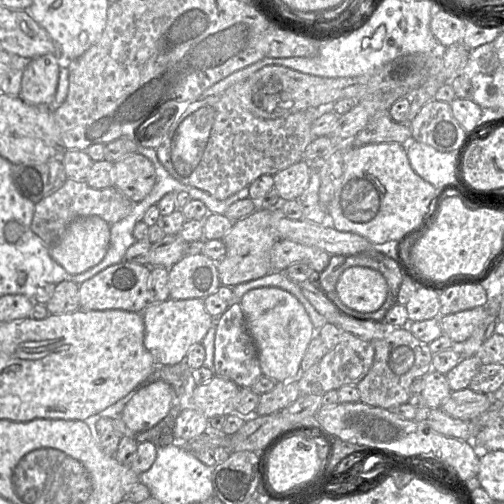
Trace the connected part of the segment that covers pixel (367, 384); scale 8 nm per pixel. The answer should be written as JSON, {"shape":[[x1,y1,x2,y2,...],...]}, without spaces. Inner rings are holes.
{"shape":[[408,327,397,328,370,343,374,348,374,360,366,376,356,385,360,402,387,410,408,403,412,382,431,370,433,355,428,344,418,340]]}

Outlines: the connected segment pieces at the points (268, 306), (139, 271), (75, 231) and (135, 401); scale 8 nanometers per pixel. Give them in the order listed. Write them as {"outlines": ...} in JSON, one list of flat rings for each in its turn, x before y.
{"outlines":[[[260,287,247,291,240,300,240,306,258,351,262,375,276,383,296,380,301,373,301,361,315,335,314,326,302,304,283,289]],[[122,261,108,266,79,285,80,308,84,310,119,309,142,313,148,305,149,265]],[[98,216,77,218,66,228,58,241,49,246,49,254,68,273,83,273,104,258,110,241,110,226]],[[161,380,141,389,128,401,121,413,121,421,132,433,153,428,170,411,172,387]]]}

